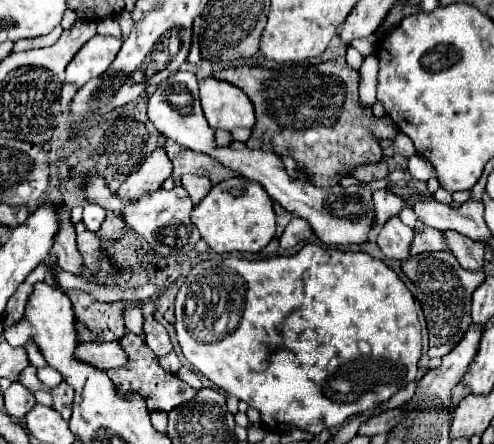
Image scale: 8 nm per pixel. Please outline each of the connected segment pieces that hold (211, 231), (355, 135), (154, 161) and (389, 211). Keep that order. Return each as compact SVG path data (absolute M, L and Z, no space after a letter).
M229 178L211 188L211 192L193 208L191 222L201 232L201 238L219 254L223 252L259 252L263 250L275 236L275 212L273 200L267 196L265 188L255 182L247 182L241 178Z
M339 58L321 64L287 64L281 68L259 68L245 64L241 68L219 68L213 72L213 76L219 80L225 78L227 82L241 88L255 106L257 124L251 138L247 140L247 148L261 148L265 142L273 144L275 154L293 158L303 168L303 180L309 180L313 186L319 188L333 188L355 168L383 160L379 140L397 136L389 116L375 120L373 112L369 114L369 110L359 104L359 78L349 80L341 74L339 80Z
M159 146L147 158L147 162L121 184L121 188L115 194L125 202L133 202L133 200L139 200L141 196L149 196L151 192L159 190L161 184L171 176L171 168L173 168L171 160Z
M377 190L373 192L373 200L375 200L375 210L377 210L377 222L375 222L375 230L379 226L383 226L387 220L391 220L393 216L397 216L405 204L402 199L387 190Z

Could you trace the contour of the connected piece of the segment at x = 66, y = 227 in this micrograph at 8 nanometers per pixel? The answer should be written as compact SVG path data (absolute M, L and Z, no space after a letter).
M69 206L59 208L61 228L55 236L55 244L53 244L51 252L57 254L57 264L59 264L61 270L65 270L69 274L75 274L75 276L81 276L85 266L83 266L83 258L81 258L81 254L75 246L75 230L69 222L69 212L71 212Z

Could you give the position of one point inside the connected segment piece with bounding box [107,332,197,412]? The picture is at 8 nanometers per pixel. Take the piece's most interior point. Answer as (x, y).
(142, 374)

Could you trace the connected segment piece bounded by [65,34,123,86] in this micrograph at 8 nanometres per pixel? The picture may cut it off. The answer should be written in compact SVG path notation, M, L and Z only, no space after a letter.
M93 36L77 54L75 58L67 64L65 70L65 82L83 86L91 78L101 76L111 62L115 60L123 40L113 38L113 36Z

